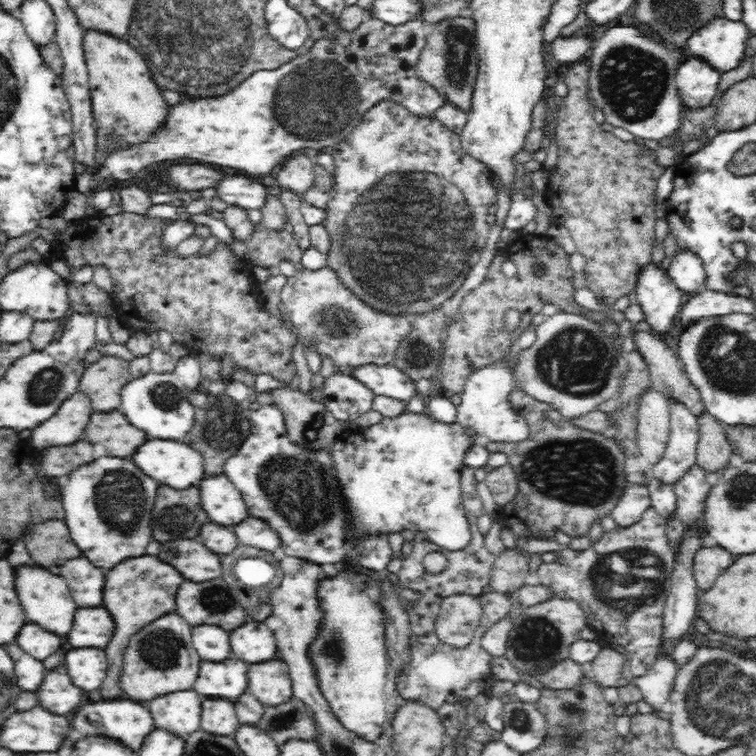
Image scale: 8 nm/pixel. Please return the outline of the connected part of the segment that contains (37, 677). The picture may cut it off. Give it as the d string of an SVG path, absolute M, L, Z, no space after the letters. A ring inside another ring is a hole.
M12 646L8 648L12 650L12 659L15 660L14 670L16 671L16 684L23 692L37 695L42 688L42 682L44 682L44 676L46 676L46 668L42 662L34 660L29 655L26 656L18 646Z

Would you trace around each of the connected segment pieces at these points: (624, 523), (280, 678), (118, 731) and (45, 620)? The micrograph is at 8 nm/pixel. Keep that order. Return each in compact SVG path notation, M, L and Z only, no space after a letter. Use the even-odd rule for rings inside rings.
M630 485L609 515L616 523L616 528L629 528L642 519L642 513L650 506L647 486Z
M284 662L250 665L248 686L267 707L282 705L294 699L289 667Z
M114 700L114 702L98 702L92 706L84 706L84 710L76 714L74 722L76 722L76 732L70 734L72 740L84 735L84 730L104 730L104 734L112 734L112 737L120 739L134 750L140 750L144 740L156 730L151 710L146 704L136 704L132 700Z
M19 566L15 568L17 578L17 590L20 594L20 602L26 610L28 620L40 624L42 628L46 628L48 632L54 634L70 634L74 628L74 616L76 616L76 602L72 598L72 590L68 588L68 584L64 582L64 578L60 575L44 572L41 566Z

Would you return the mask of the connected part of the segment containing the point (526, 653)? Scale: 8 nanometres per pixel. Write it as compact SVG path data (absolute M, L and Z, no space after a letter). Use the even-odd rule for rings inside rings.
M548 598L544 602L522 609L520 614L511 620L503 657L518 673L544 675L571 659L571 646L580 638L580 631L586 624L584 606L580 606L580 602L574 598Z

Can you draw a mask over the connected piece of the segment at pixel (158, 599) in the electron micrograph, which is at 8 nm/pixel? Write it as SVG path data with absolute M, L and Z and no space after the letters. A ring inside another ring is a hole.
M142 556L142 558L130 558L128 562L122 562L120 566L116 566L116 570L108 572L106 578L106 592L104 592L104 606L108 610L112 610L116 622L118 622L118 630L116 630L116 638L112 642L112 646L108 646L108 660L110 660L110 670L108 670L108 678L104 678L104 682L98 686L98 694L102 700L112 700L112 698L120 698L122 686L120 686L120 674L122 674L122 652L128 648L130 638L140 632L146 624L150 624L152 620L170 614L172 610L176 610L176 590L180 588L180 584L184 582L184 576L168 562L156 558L156 556Z

